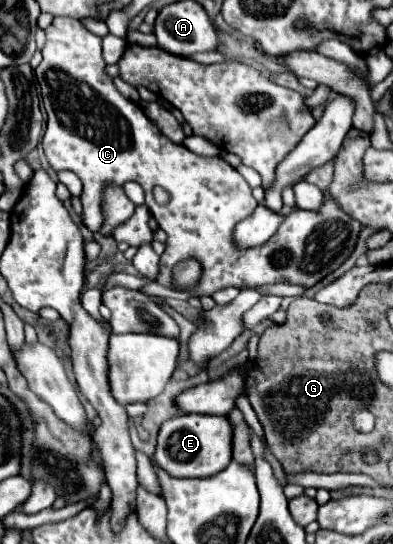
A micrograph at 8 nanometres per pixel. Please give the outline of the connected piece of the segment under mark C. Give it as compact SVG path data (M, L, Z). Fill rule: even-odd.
M54 17L52 25L46 29L46 45L42 49L42 57L44 59L34 73L40 83L42 102L47 113L41 144L50 167L54 171L72 171L80 177L84 185L82 223L94 233L102 225L100 199L102 199L104 181L114 181L116 185L136 181L142 185L150 213L156 217L160 229L168 233L166 251L160 257L160 277L158 277L160 285L174 287L174 277L172 277L174 263L180 263L180 259L198 259L198 263L202 263L202 279L198 279L198 287L190 287L188 291L198 297L214 295L216 291L228 289L228 287L242 289L242 287L262 287L262 285L274 285L274 283L296 283L296 285L312 287L322 277L338 269L344 263L344 259L352 253L358 231L360 231L360 223L348 217L328 197L324 201L324 207L320 207L318 211L298 209L286 215L280 229L262 247L250 247L250 251L238 251L238 247L234 247L234 227L254 211L256 201L252 197L250 185L230 163L226 163L222 157L200 157L188 151L184 145L176 145L170 139L166 139L162 131L158 131L156 123L152 123L142 113L144 109L138 103L124 99L116 91L112 79L104 73L106 63L102 59L102 39L86 31L78 23L78 19ZM156 185L164 187L170 193L172 199L168 205L158 205L154 201L152 189Z

